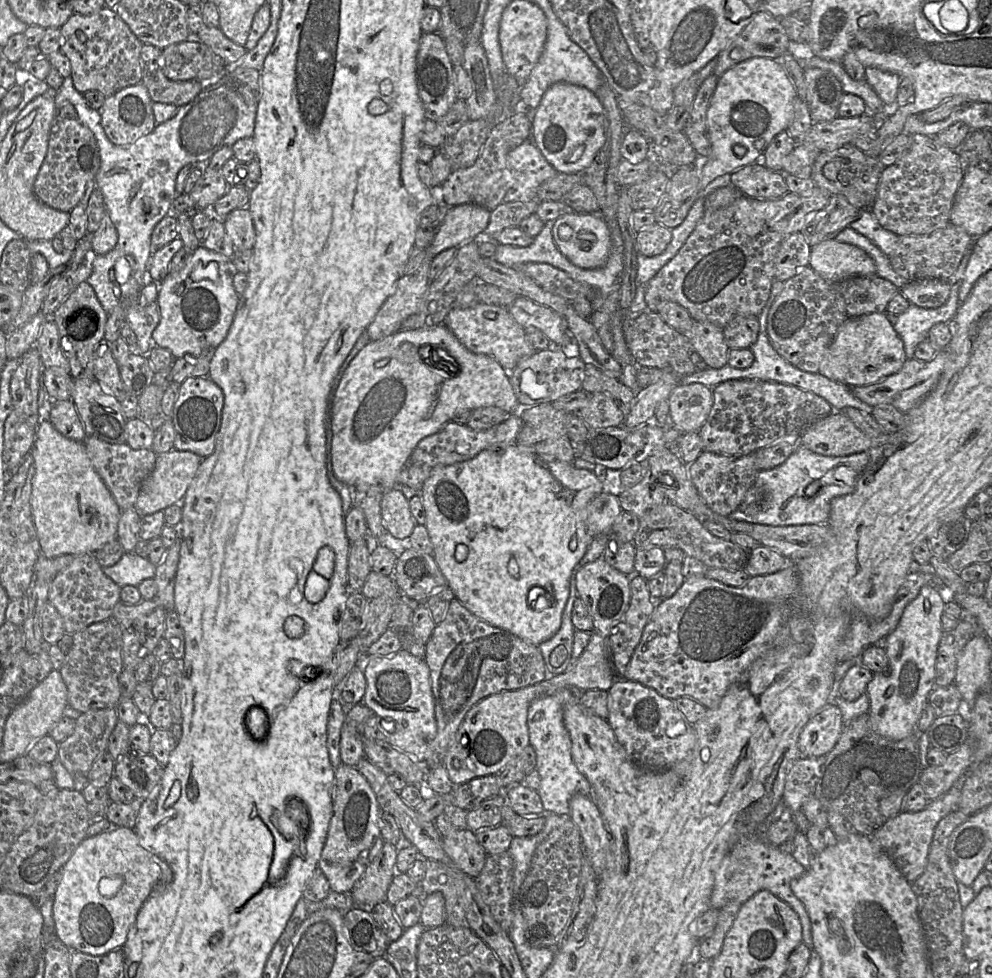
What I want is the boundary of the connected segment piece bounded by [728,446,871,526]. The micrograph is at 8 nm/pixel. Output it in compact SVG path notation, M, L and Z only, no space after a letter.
M801 446L781 465L769 470L760 470L743 502L728 517L736 521L768 526L828 524L831 501L835 497L852 493L859 476L870 462L871 455L867 451L847 456L823 456Z

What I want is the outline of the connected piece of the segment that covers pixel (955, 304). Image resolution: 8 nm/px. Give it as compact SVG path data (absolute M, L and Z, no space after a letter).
M969 247L954 274L947 279L950 284L950 295L946 302L937 308L923 308L910 304L893 325L894 330L901 338L907 358L914 356L917 344L926 340L928 331L936 323L948 323L956 314L960 306L958 290L964 277L965 268L971 256Z

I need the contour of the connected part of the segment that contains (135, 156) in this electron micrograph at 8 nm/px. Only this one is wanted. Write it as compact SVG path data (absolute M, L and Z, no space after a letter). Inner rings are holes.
M218 74L203 85L201 92L189 103L178 107L176 114L169 120L157 124L152 132L128 145L115 145L105 134L101 125L101 114L86 103L83 94L78 92L71 76L63 78L62 85L53 98L58 110L64 103L71 103L77 113L77 119L93 133L100 154L100 167L95 175L96 189L104 199L106 212L109 214L118 234L115 247L104 255L92 256L92 273L86 282L93 288L102 308L109 314L115 306L121 306L126 313L126 321L137 337L140 354L148 354L155 347L152 333L160 321L157 302L140 305L140 294L144 285L153 282L149 275L149 264L152 255L151 234L155 226L167 216L170 205L177 195L175 182L178 172L189 163L206 164L214 153L225 146L232 145L239 139L253 136L257 105L247 105L242 96L230 85L226 84L226 75ZM119 258L126 258L132 264L128 281L117 284L113 266Z

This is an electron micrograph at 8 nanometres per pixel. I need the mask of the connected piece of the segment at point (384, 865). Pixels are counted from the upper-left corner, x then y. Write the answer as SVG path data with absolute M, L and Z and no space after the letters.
M385 842L381 851L368 865L363 875L354 883L350 891L350 900L357 908L371 912L373 908L386 900L388 888L393 880L396 871L396 859L400 845L394 845L390 842Z

